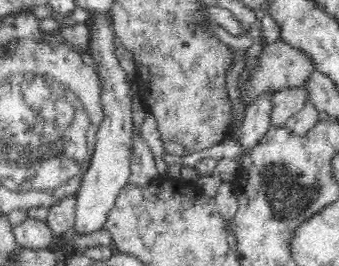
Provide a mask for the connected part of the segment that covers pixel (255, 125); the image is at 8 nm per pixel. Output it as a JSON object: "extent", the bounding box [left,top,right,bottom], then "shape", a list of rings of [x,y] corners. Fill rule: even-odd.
{"extent":[237,89,280,151],"shape":[[[264,89],[252,99],[245,109],[243,124],[241,125],[237,141],[241,146],[249,151],[258,143],[259,139],[270,127],[270,111],[273,108],[273,97],[280,89]]]}

